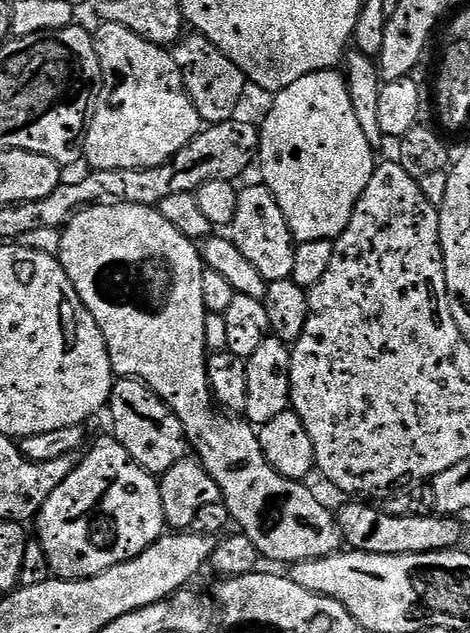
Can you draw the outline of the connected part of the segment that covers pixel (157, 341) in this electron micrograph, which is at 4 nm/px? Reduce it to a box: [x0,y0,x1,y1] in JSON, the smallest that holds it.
[58,202,342,566]

